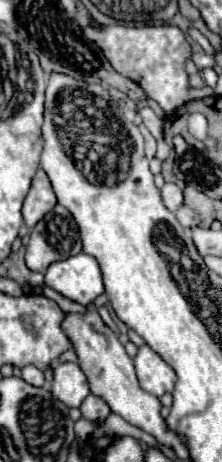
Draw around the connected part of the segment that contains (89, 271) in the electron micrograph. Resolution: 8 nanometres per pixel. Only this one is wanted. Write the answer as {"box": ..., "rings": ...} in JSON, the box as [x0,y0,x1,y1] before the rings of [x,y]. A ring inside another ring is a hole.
{"box":[45,253,105,307],"rings":[[[85,253],[53,263],[45,273],[45,285],[85,307],[105,291],[97,259]]]}

